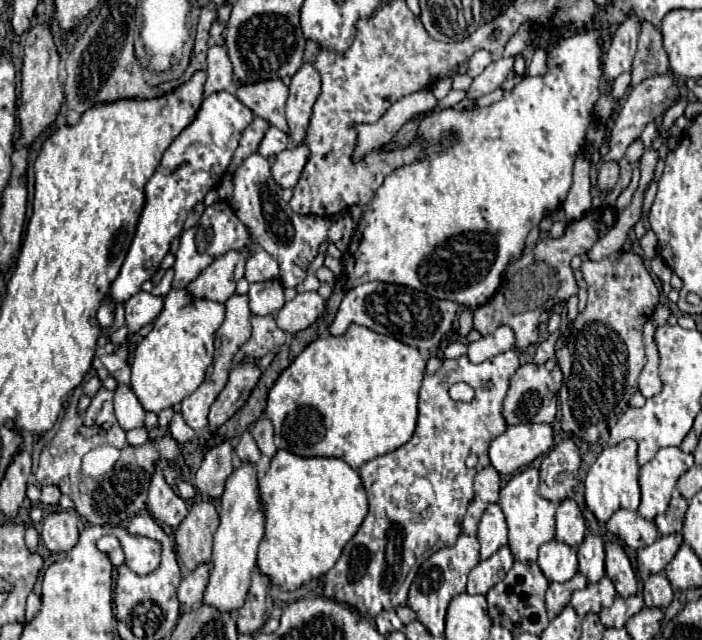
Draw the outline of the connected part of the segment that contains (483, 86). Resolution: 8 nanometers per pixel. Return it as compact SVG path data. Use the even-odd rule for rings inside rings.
M500 58L500 60L492 62L478 78L474 78L472 86L466 90L466 98L476 100L476 98L496 90L508 78L512 64L514 64L514 58Z

